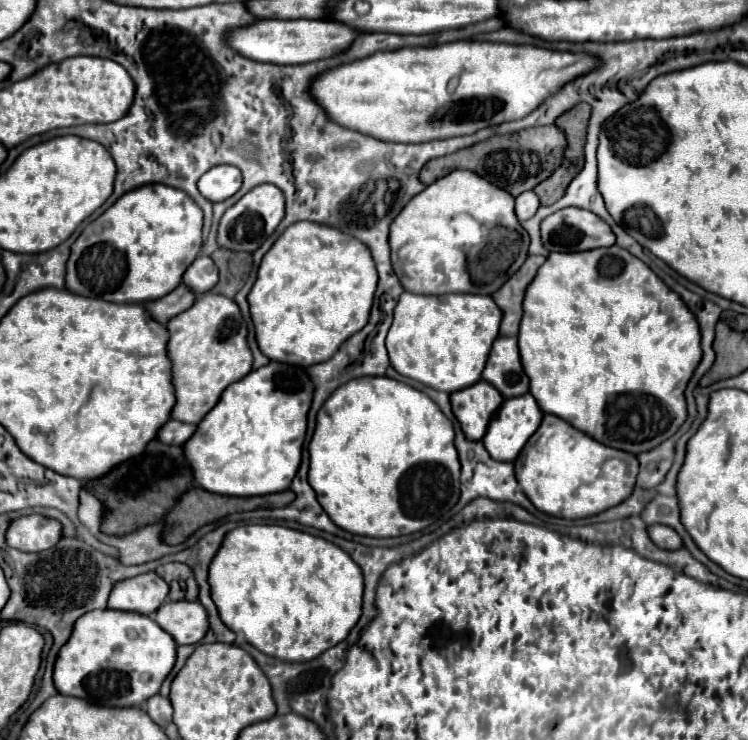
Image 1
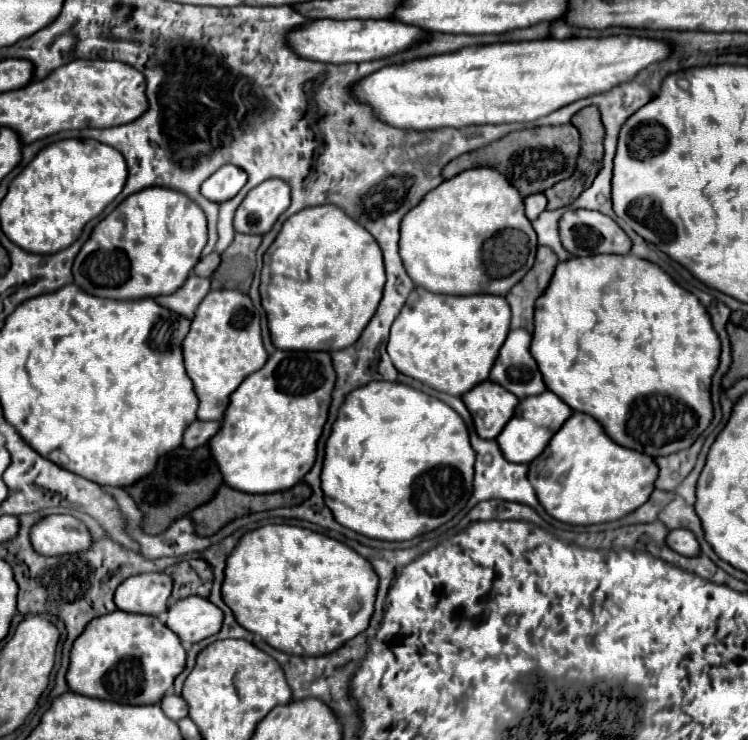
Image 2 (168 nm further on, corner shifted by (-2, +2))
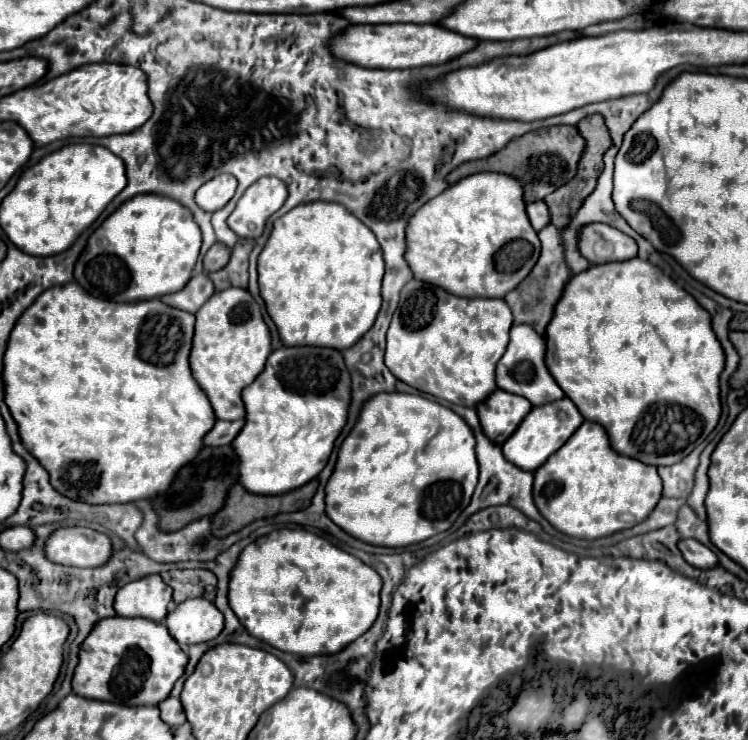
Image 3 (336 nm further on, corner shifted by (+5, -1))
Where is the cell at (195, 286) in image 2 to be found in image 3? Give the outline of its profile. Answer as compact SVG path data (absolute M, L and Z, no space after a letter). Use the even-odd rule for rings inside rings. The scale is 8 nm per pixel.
M195 274L191 276L191 280L185 284L183 290L161 296L159 300L173 308L195 314L211 298L211 294L213 294L213 282L207 278L207 274Z

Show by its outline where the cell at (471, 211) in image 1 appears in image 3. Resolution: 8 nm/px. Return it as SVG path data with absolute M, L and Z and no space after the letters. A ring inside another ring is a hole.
M481 172L463 178L429 200L409 220L405 240L405 260L413 270L415 280L435 284L447 292L453 292L453 296L465 298L503 298L531 272L541 250L537 232L525 214L521 186L511 176L497 172Z

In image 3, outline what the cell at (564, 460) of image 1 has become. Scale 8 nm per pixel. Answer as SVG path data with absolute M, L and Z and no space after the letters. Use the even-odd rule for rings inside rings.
M587 420L533 476L533 500L543 518L559 532L575 538L595 540L631 528L639 524L661 498L657 468L617 454L609 446L605 428Z

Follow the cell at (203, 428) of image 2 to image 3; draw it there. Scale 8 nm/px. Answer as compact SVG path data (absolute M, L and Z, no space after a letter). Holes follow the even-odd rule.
M217 420L215 426L205 434L203 446L225 446L225 444L231 444L233 436L237 436L237 432L241 430L241 424L245 424L245 422L243 420L235 420L235 422Z

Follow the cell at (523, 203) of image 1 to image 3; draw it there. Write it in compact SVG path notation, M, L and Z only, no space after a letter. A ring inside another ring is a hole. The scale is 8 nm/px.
M537 200L537 202L533 202L533 204L527 204L525 210L527 210L527 216L529 216L531 226L533 226L535 230L541 230L543 226L549 224L549 212L547 212L543 200Z

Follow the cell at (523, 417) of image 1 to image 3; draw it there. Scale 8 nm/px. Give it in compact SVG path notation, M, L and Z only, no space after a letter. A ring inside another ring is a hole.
M561 398L561 400L555 400L555 402L543 404L543 406L535 406L523 418L519 428L509 436L509 440L505 440L505 444L501 446L503 454L507 456L509 462L517 464L519 468L535 472L555 450L559 450L565 444L565 440L573 434L573 430L577 430L581 426L581 422L583 422L583 418L581 418L579 410L575 408L575 404L569 398ZM559 410L565 412L563 418L557 416Z

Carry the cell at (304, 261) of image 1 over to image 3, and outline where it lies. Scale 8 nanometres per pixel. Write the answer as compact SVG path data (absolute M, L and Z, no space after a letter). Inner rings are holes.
M309 202L295 206L273 222L271 236L259 254L259 290L283 346L325 346L345 350L375 322L381 308L383 256L373 232L341 204Z

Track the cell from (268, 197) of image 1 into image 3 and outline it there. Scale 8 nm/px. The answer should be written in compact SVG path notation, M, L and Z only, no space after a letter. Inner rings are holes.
M261 178L239 198L235 210L227 218L227 224L239 238L255 240L263 234L267 218L283 206L285 198L285 182L281 182L279 178Z

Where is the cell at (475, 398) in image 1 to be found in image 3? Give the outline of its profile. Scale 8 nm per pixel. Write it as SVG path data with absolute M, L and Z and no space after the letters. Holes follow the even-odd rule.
M497 388L483 402L479 402L475 410L485 436L501 446L527 416L531 404L521 396Z

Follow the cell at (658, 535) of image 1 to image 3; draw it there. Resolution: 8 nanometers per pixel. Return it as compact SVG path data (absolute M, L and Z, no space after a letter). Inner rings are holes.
M681 538L677 542L677 548L681 550L683 558L695 568L711 568L713 564L717 564L717 556L707 546L703 546L693 538L687 538L687 540Z

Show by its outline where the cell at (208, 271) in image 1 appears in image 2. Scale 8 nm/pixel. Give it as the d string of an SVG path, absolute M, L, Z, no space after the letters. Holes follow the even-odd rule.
M212 251L208 257L204 257L204 259L198 261L198 265L194 267L194 273L200 275L200 277L210 277L216 271L218 265L220 265L220 253Z

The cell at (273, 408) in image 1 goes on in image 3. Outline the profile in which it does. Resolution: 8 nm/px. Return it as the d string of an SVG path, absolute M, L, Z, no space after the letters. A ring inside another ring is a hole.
M283 346L271 352L261 376L257 376L257 380L253 380L253 384L241 392L241 398L245 406L245 426L231 442L231 448L239 460L239 484L253 494L285 494L307 484L323 470L333 450L333 442L347 420L349 372L339 350Z

